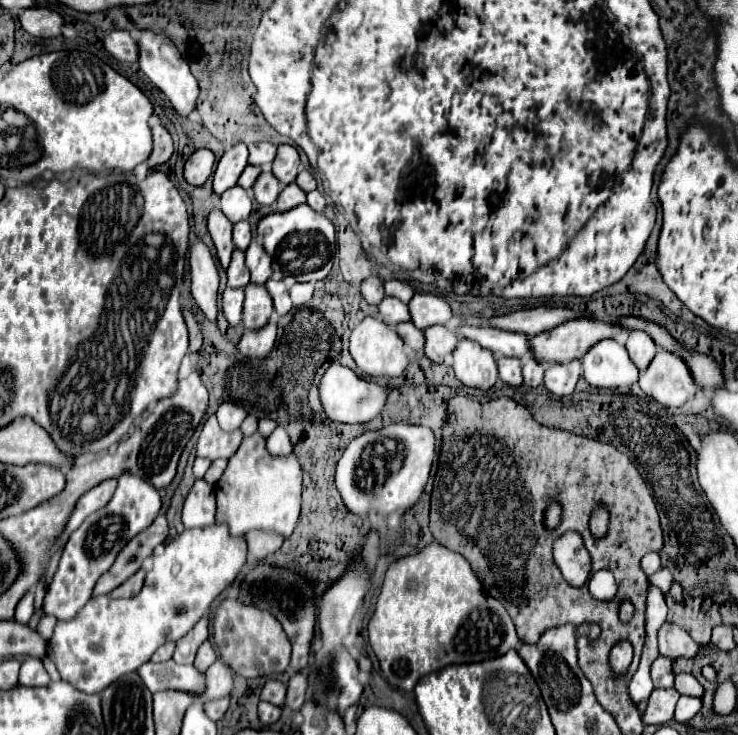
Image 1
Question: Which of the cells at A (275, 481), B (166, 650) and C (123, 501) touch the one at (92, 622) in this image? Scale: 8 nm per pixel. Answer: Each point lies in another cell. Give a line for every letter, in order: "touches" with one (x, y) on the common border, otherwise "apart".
A: touches (229, 530)
B: touches (160, 647)
C: touches (78, 610)

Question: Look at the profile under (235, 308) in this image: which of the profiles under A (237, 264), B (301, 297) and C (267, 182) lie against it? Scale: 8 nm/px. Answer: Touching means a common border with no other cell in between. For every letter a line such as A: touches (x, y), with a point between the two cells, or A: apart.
A: touches (235, 287)
B: apart
C: apart

